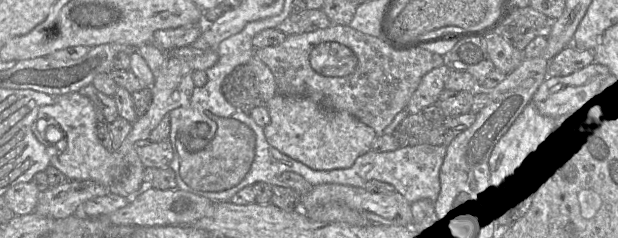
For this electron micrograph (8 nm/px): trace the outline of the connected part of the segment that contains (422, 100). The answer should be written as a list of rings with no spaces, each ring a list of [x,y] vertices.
[[[442,64],[422,77],[407,104],[406,109],[409,114],[421,112],[423,108],[437,101],[438,96],[445,89],[444,82],[448,70],[449,68]]]

